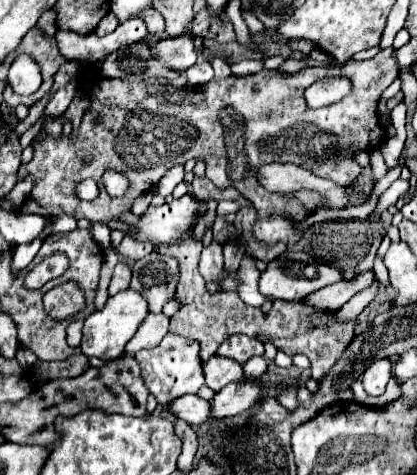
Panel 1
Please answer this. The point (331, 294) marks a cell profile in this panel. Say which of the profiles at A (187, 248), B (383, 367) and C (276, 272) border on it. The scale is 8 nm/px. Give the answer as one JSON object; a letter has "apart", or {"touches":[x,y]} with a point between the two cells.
{"A":{"touches":[318,306]},"B":"apart","C":{"touches":[325,286]}}

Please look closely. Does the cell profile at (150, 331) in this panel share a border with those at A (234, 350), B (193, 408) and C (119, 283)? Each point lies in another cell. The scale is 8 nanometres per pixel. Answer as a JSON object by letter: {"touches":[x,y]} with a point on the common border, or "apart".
{"A":"apart","B":"apart","C":"apart"}

